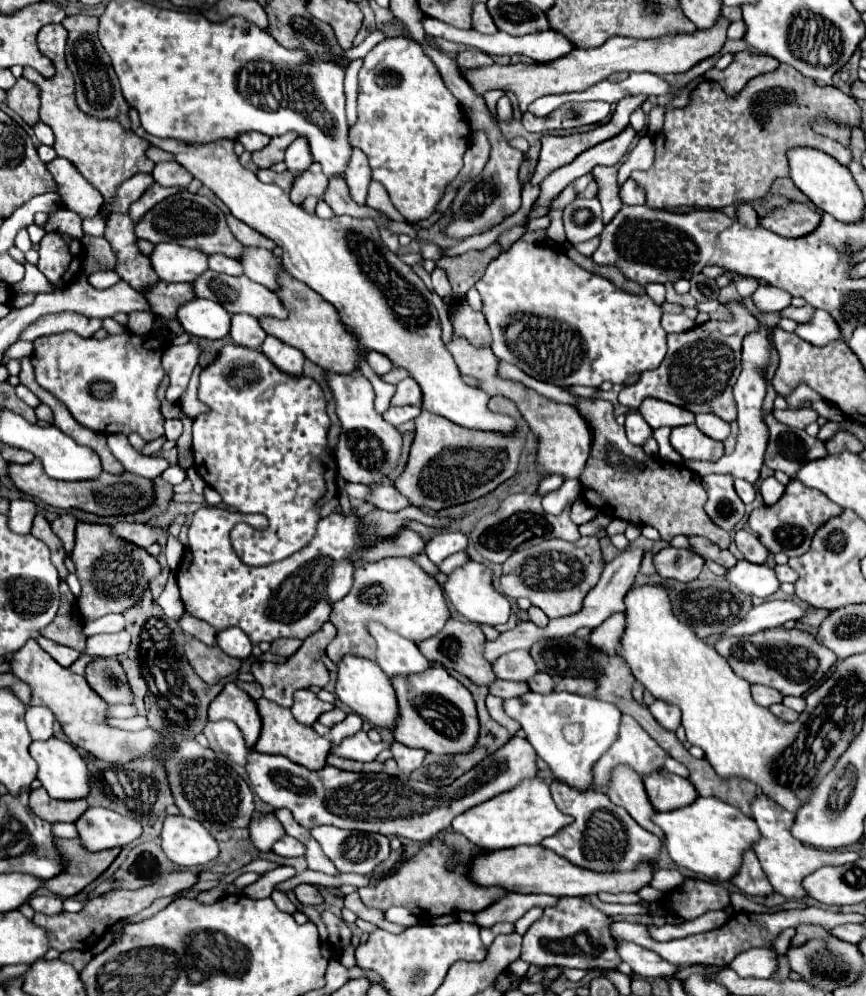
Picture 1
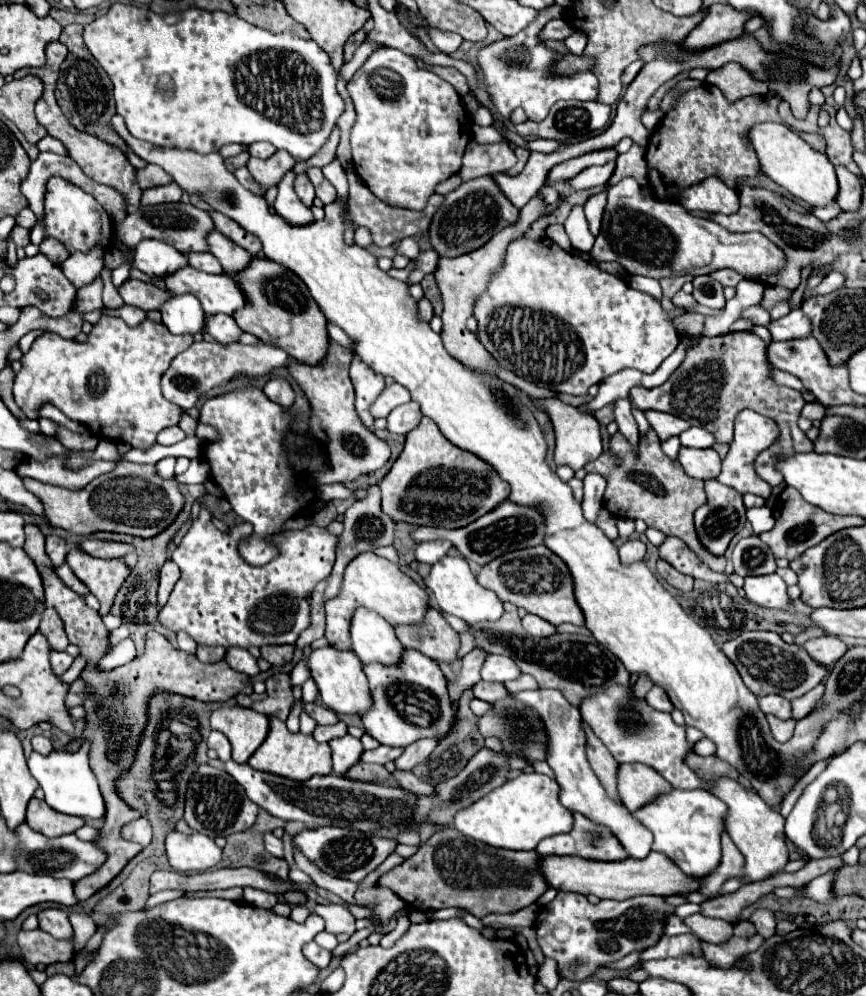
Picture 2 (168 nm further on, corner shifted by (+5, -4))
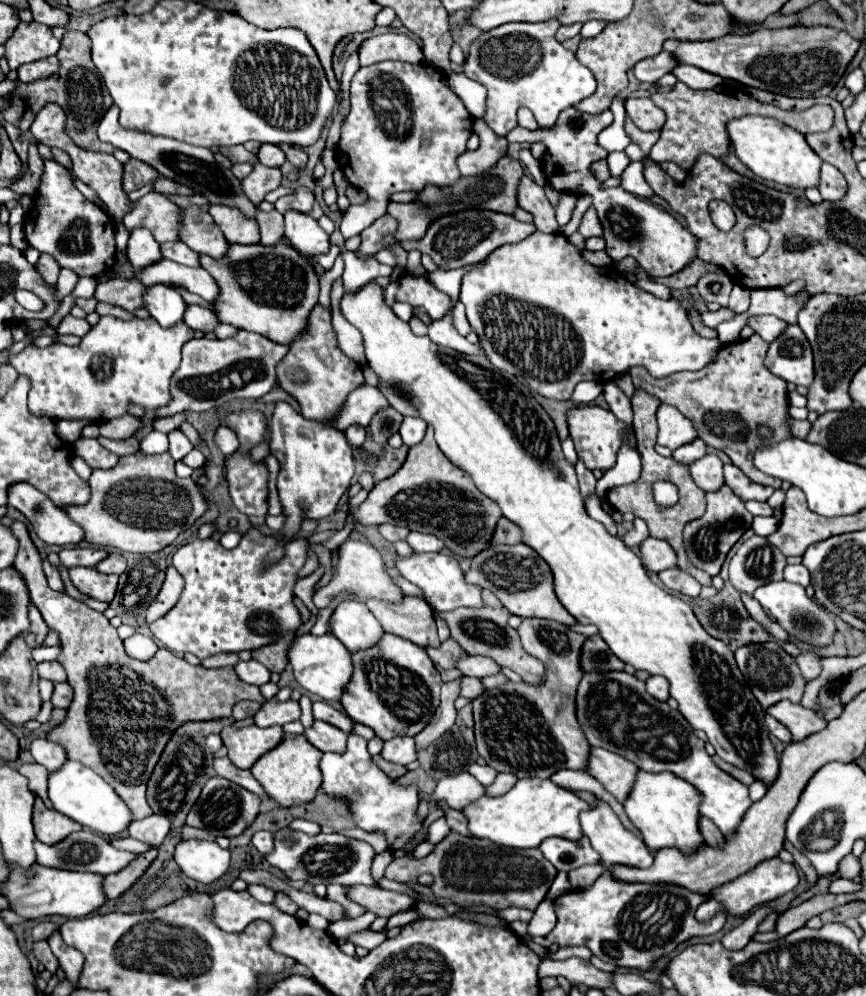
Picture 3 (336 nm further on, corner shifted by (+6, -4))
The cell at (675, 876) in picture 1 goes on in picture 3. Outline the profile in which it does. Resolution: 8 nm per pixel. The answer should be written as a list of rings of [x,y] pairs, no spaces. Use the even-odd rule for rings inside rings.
[[[704,816],[700,818],[700,832],[702,832],[706,844],[710,844],[710,846],[718,846],[718,844],[724,844],[726,842],[726,838],[718,830],[718,826],[712,820],[704,818]]]

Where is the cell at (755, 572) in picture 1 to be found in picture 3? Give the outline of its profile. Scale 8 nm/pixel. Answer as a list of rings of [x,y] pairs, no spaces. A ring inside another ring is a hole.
[[[786,580],[770,582],[770,584],[764,584],[762,588],[756,588],[754,598],[762,604],[762,608],[768,614],[772,614],[778,620],[778,624],[788,634],[792,634],[792,636],[796,636],[796,638],[800,638],[800,640],[804,640],[804,642],[808,642],[812,646],[830,644],[832,634],[834,634],[834,620],[826,610],[822,610],[822,606],[818,606],[816,600],[806,596],[802,586],[786,582]]]

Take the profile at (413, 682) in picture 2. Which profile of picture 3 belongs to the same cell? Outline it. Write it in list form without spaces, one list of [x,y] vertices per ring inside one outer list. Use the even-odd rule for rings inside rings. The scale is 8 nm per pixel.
[[[384,634],[384,638],[368,650],[352,654],[354,676],[342,696],[346,714],[376,732],[378,738],[416,736],[430,722],[440,704],[442,678],[424,648],[400,636]]]

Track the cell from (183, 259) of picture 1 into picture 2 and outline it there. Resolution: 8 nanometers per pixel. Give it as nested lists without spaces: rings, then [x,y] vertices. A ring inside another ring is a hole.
[[[141,240],[133,250],[133,266],[149,276],[165,278],[169,272],[187,266],[187,258],[167,242]]]

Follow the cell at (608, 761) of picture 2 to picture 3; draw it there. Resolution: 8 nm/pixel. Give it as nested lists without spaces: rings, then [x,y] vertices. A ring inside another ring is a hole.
[[[524,618],[518,626],[518,634],[524,650],[546,664],[548,678],[542,686],[506,682],[500,688],[486,690],[472,702],[478,752],[498,772],[512,772],[518,778],[550,778],[562,768],[586,772],[592,746],[578,724],[574,700],[582,680],[578,656],[586,636],[576,634],[564,624],[542,618]]]

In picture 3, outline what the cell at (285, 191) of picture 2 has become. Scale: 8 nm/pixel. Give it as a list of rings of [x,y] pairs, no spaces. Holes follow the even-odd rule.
[[[288,210],[284,214],[284,236],[292,242],[292,246],[306,256],[326,254],[330,240],[328,234],[320,228],[320,224],[304,212]]]

